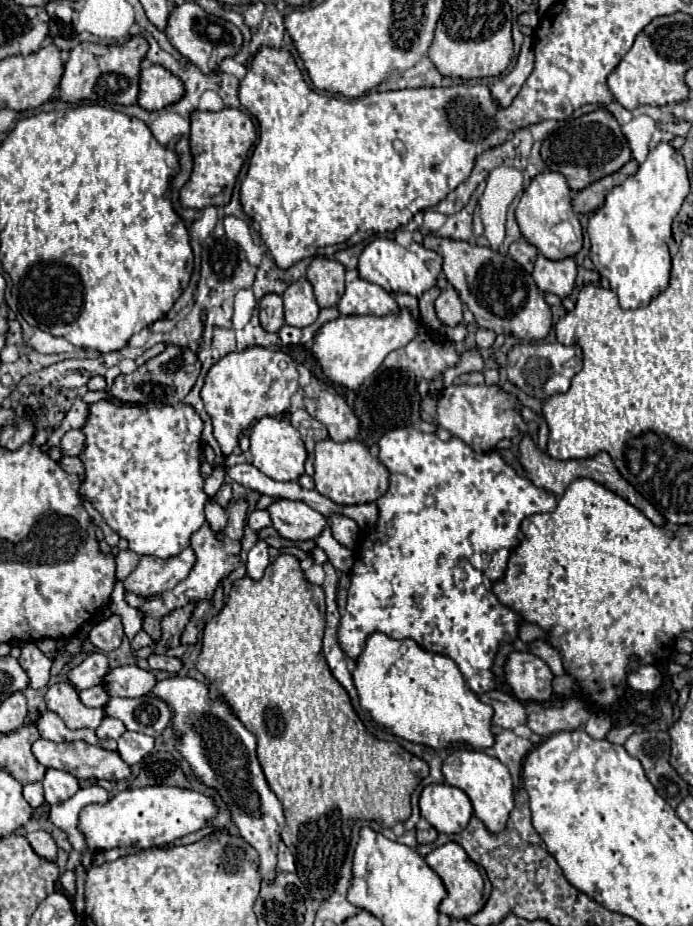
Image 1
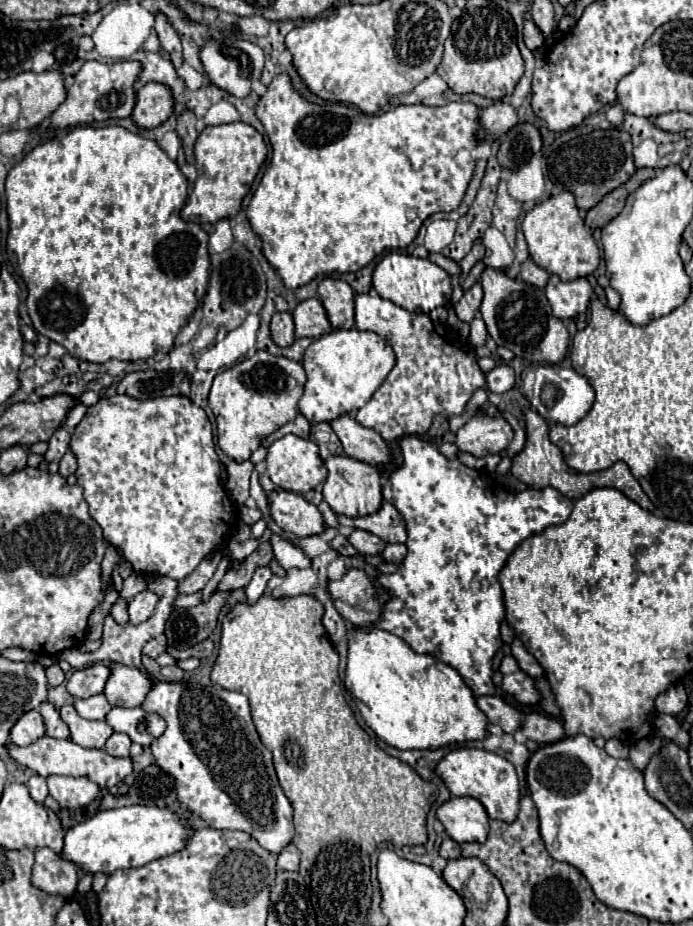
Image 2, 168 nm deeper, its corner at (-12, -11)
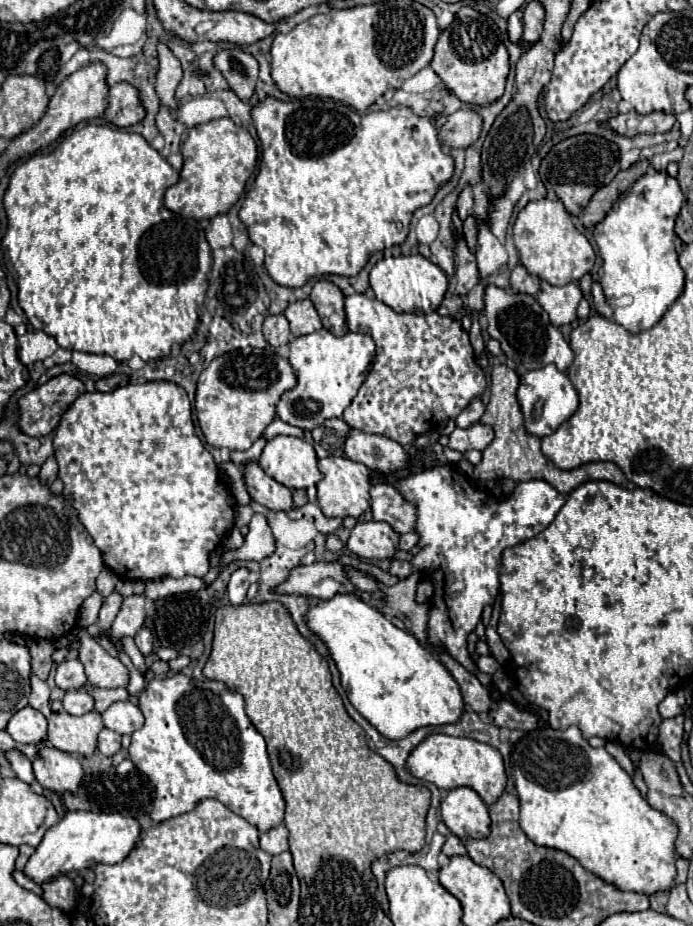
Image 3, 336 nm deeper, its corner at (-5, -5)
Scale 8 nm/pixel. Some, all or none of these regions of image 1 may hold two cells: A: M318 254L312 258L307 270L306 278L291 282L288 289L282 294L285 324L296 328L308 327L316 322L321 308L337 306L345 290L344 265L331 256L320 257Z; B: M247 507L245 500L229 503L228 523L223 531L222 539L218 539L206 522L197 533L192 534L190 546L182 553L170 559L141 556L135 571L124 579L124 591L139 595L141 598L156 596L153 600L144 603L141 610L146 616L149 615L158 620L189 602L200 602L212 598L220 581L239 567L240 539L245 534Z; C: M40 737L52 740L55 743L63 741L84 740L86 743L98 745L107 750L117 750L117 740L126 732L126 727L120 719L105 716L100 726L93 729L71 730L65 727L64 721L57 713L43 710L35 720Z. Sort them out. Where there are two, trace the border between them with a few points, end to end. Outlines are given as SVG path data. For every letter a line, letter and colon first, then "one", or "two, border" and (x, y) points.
A: two, border (306, 276), (312, 287), (313, 297), (320, 308)
B: two, border (191, 545), (191, 549), (195, 554), (195, 562), (188, 574), (172, 588), (155, 595)
C: two, border (95, 730), (95, 735), (100, 739), (113, 738), (116, 740)

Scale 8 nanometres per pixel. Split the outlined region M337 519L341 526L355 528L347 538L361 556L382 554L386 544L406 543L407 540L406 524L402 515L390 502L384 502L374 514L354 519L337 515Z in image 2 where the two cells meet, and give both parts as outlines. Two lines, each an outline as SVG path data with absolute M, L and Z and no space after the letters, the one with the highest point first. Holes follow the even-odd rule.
M384 502L378 512L366 516L352 517L337 515L338 523L341 526L351 526L355 529L366 530L378 536L386 544L397 542L406 543L406 524L398 510L390 504Z
M355 529L347 536L348 542L354 546L361 556L382 554L386 543L378 536L366 530Z

